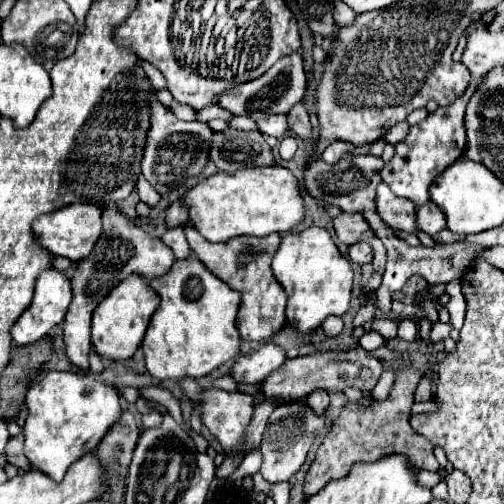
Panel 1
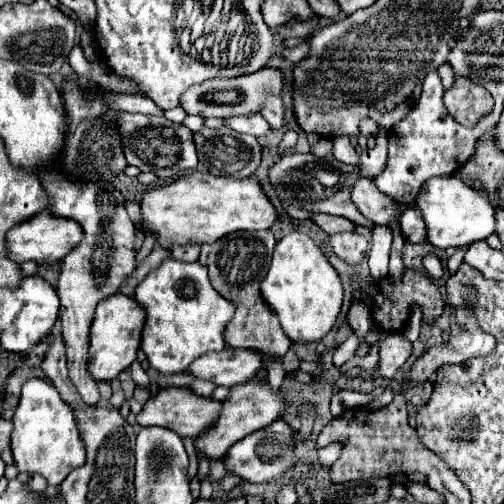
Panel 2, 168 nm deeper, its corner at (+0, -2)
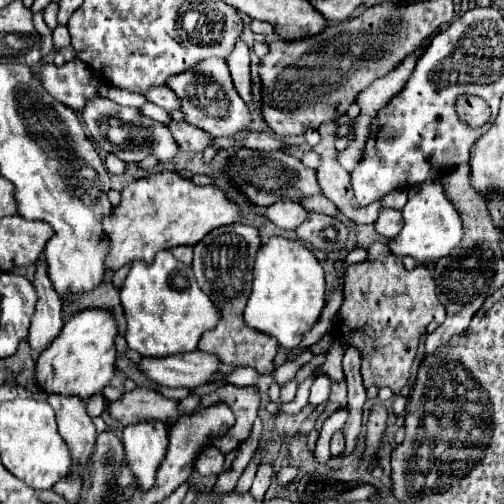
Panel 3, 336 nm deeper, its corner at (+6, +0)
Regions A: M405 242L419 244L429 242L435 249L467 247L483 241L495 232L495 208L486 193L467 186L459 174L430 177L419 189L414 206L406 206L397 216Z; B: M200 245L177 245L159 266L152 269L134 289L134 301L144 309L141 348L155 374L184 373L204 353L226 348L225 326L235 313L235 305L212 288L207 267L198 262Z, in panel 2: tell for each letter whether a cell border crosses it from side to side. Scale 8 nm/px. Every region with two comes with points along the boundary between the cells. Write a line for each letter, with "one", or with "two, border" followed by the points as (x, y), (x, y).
A: two, border (413, 207), (419, 211), (424, 222), (426, 241)
B: two, border (170, 256), (188, 262), (197, 262)

